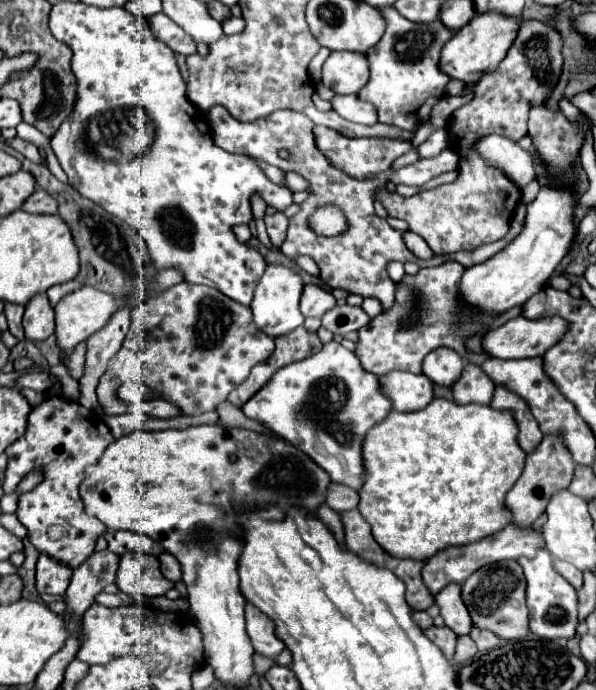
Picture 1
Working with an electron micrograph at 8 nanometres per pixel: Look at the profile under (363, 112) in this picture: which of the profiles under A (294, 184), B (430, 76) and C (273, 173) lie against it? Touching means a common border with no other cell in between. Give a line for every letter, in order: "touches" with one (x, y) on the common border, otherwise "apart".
A: apart
B: touches (370, 104)
C: apart

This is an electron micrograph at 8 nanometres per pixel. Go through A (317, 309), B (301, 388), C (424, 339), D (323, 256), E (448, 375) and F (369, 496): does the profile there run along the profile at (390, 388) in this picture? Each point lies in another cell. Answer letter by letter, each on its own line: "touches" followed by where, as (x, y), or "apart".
A: apart
B: touches (385, 392)
C: touches (401, 370)
D: apart
E: touches (428, 377)
F: touches (413, 410)

